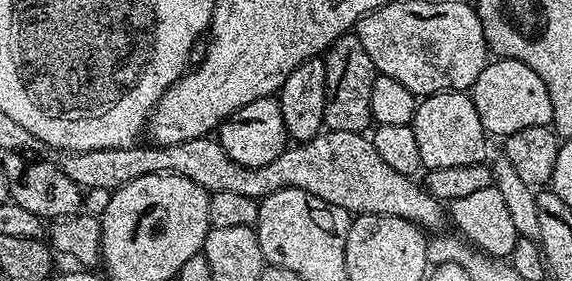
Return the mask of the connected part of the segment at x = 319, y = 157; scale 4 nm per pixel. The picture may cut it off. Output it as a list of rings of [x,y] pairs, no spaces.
[[[325,129],[309,141],[290,144],[275,159],[271,159],[271,163],[263,163],[263,167],[243,167],[243,163],[235,163],[235,159],[223,151],[220,140],[212,136],[187,139],[187,143],[174,145],[141,144],[65,153],[59,164],[63,175],[85,191],[112,191],[131,183],[131,179],[143,179],[143,175],[174,173],[191,179],[191,183],[203,187],[210,194],[232,191],[235,195],[260,199],[275,195],[275,191],[280,189],[298,189],[323,199],[329,205],[343,207],[351,215],[391,215],[407,219],[412,225],[420,225],[425,231],[444,230],[441,228],[445,221],[447,225],[446,206],[430,196],[428,188],[420,189],[414,178],[399,175],[399,171],[383,163],[379,151],[375,151],[372,140],[365,133]]]

